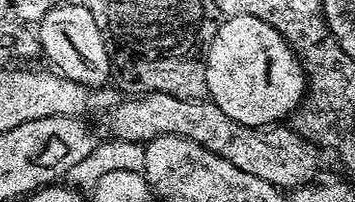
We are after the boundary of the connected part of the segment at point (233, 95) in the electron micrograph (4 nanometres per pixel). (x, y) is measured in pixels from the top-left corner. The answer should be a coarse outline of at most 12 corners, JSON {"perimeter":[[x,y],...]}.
{"perimeter":[[228,16],[205,53],[207,96],[245,126],[303,102],[283,34]]}

